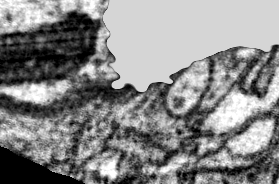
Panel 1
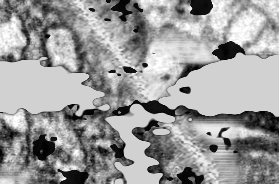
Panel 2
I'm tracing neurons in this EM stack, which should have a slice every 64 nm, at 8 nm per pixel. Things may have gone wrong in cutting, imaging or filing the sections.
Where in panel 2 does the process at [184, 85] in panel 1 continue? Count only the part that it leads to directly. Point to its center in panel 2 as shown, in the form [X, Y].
[60, 47]

